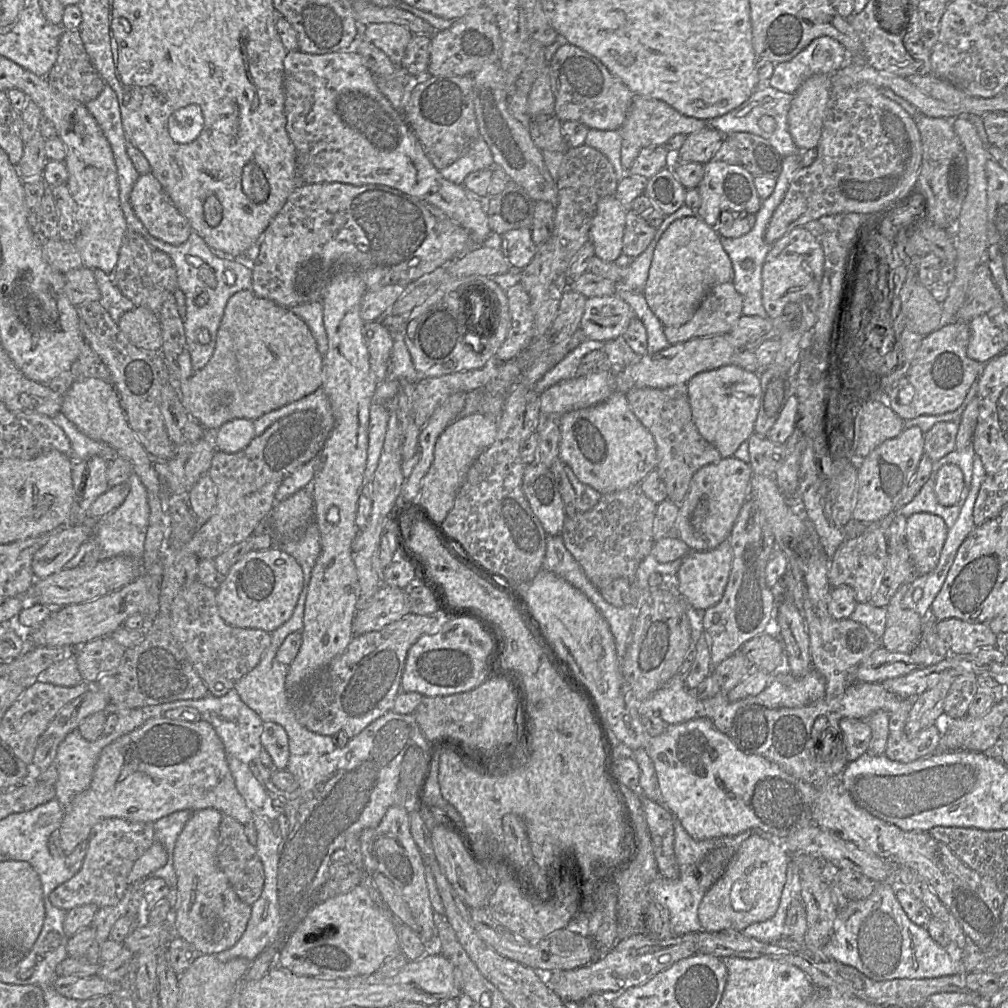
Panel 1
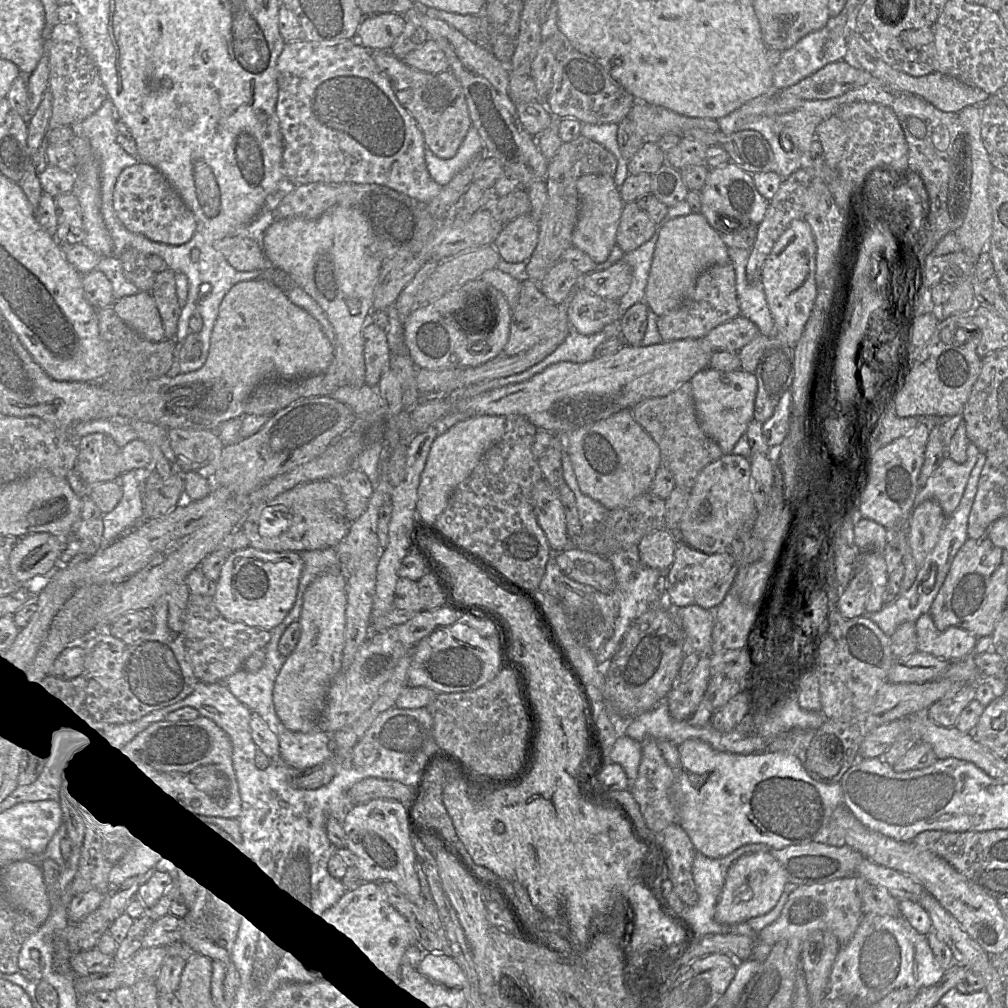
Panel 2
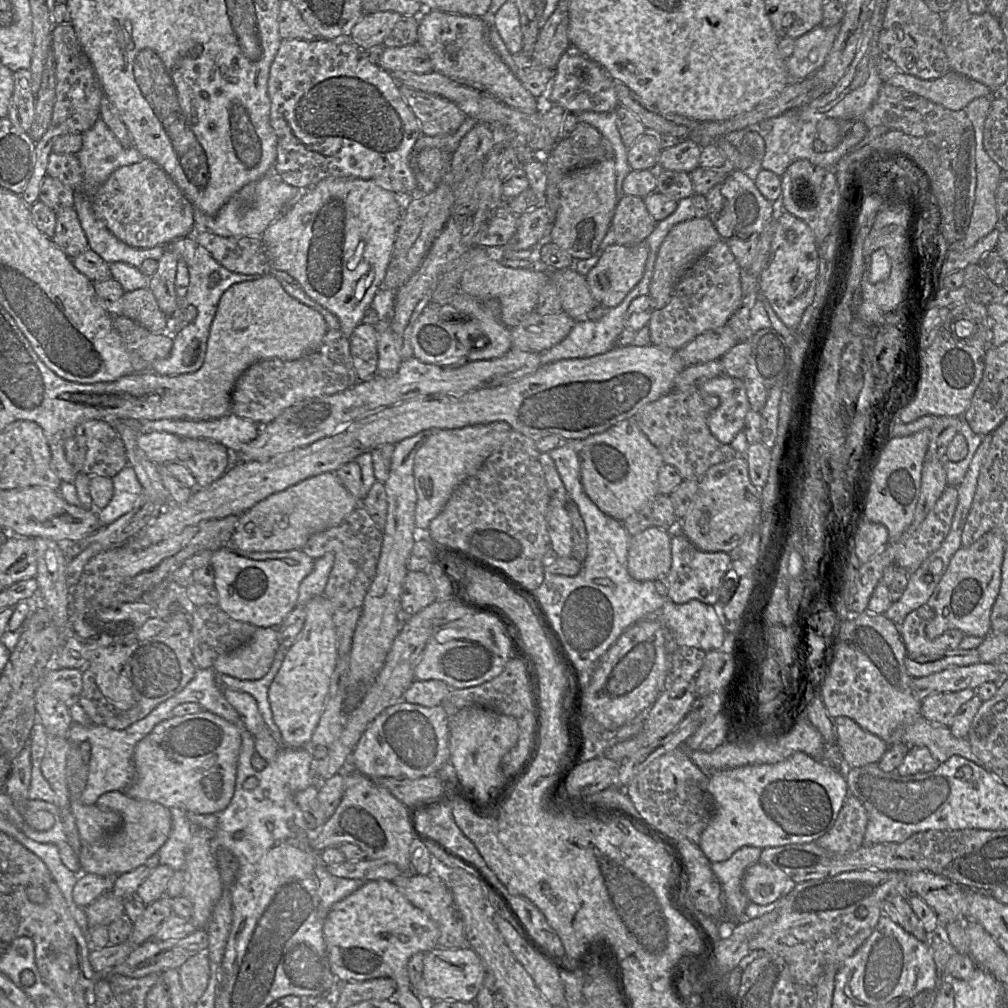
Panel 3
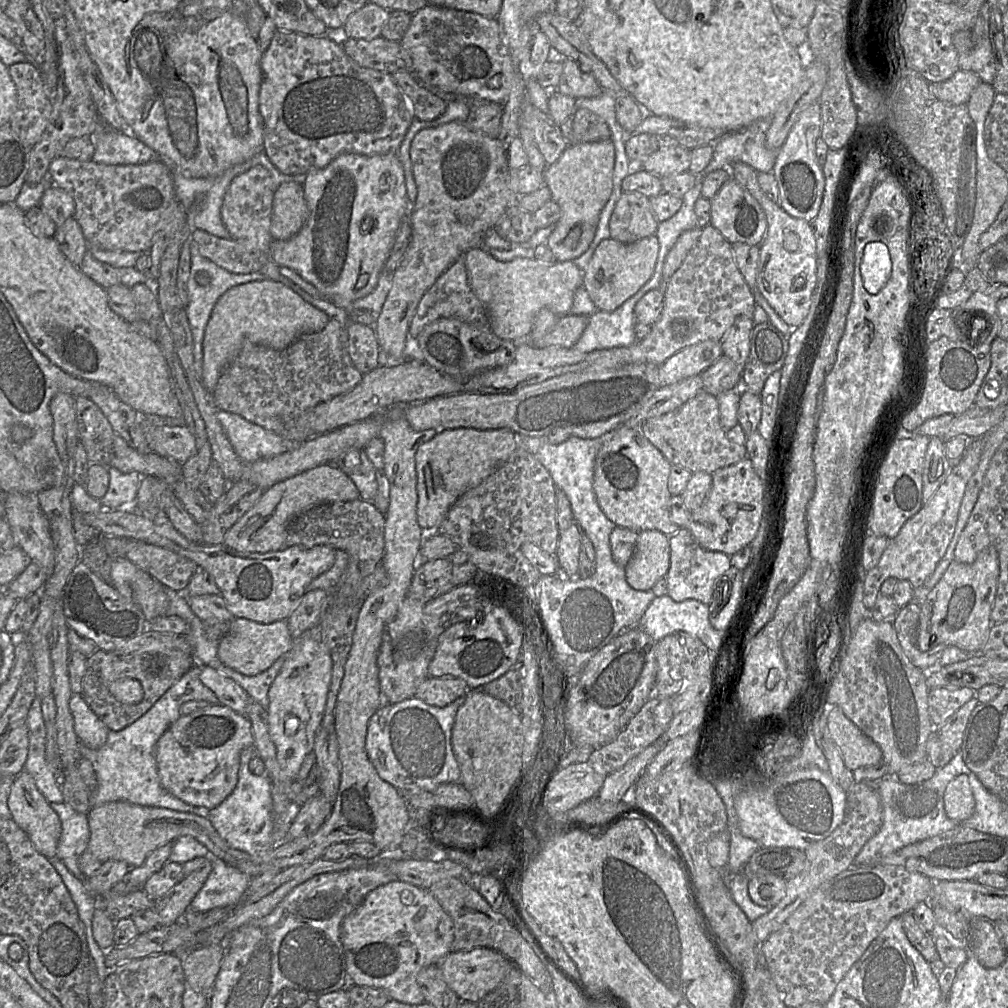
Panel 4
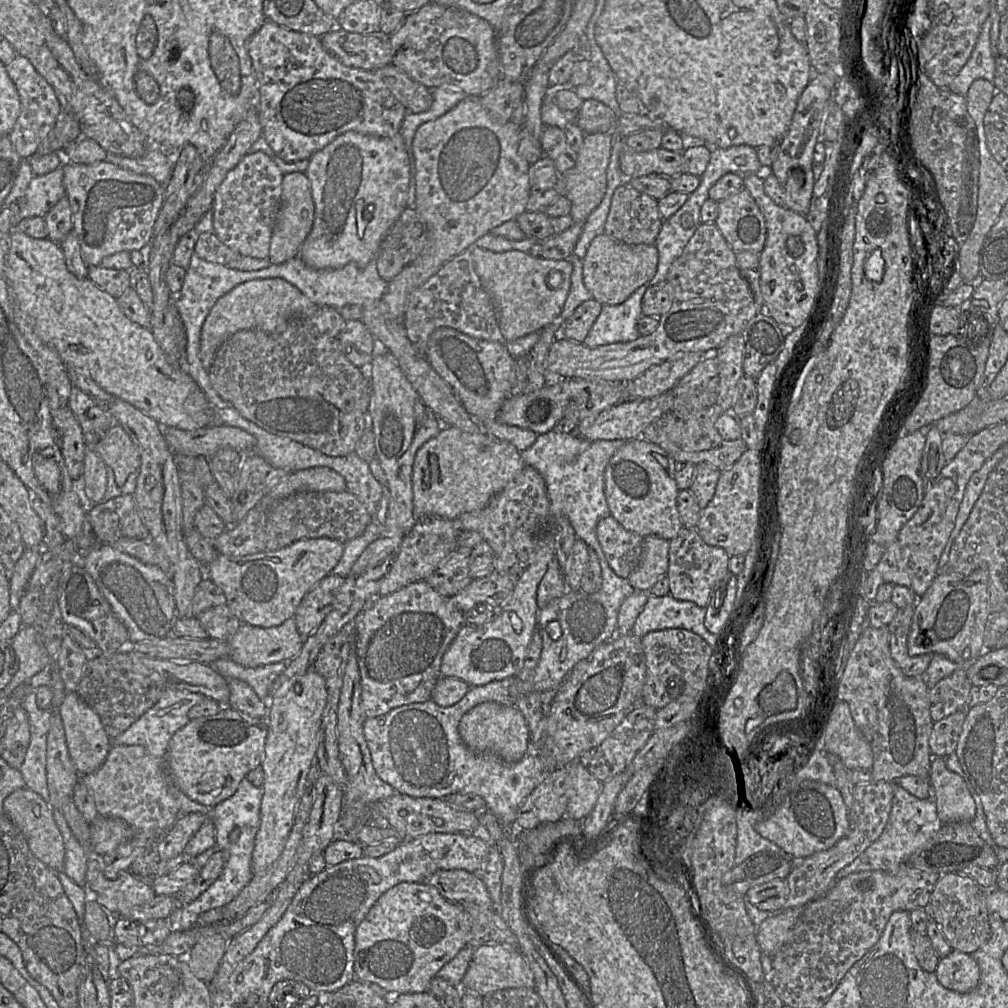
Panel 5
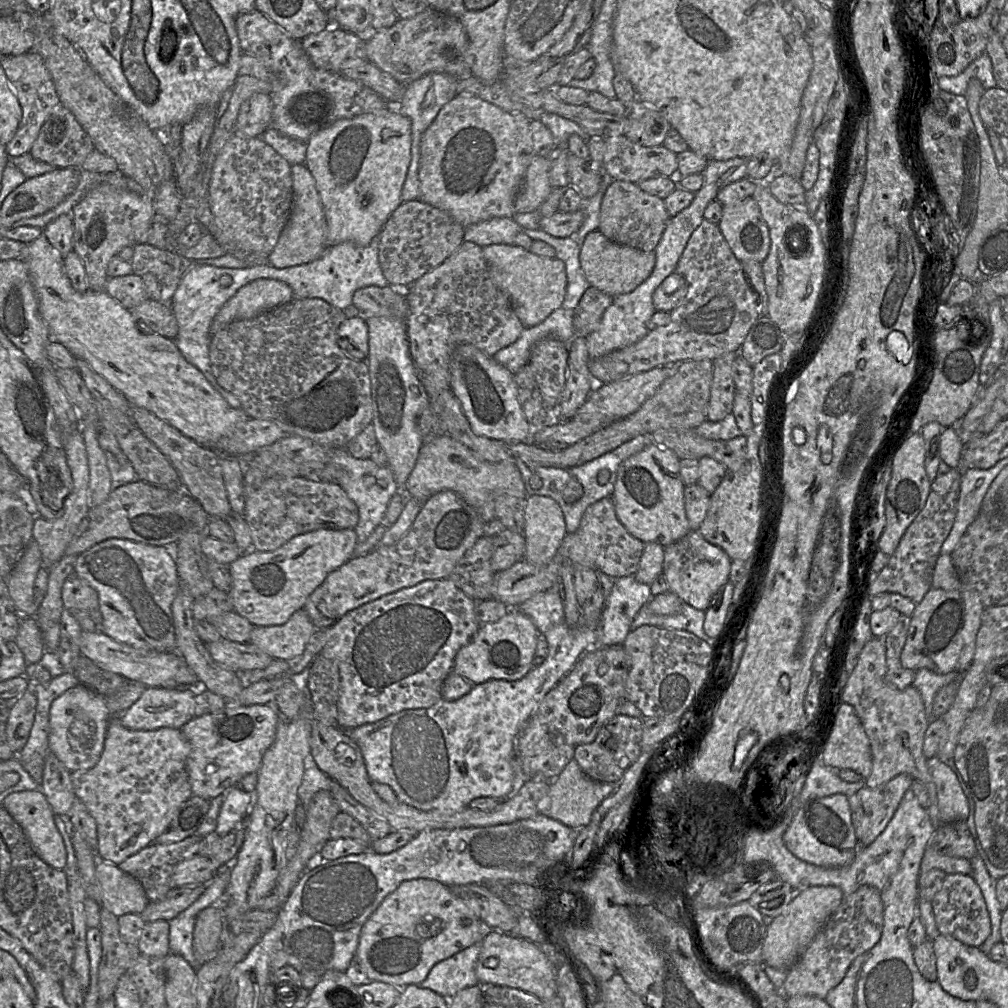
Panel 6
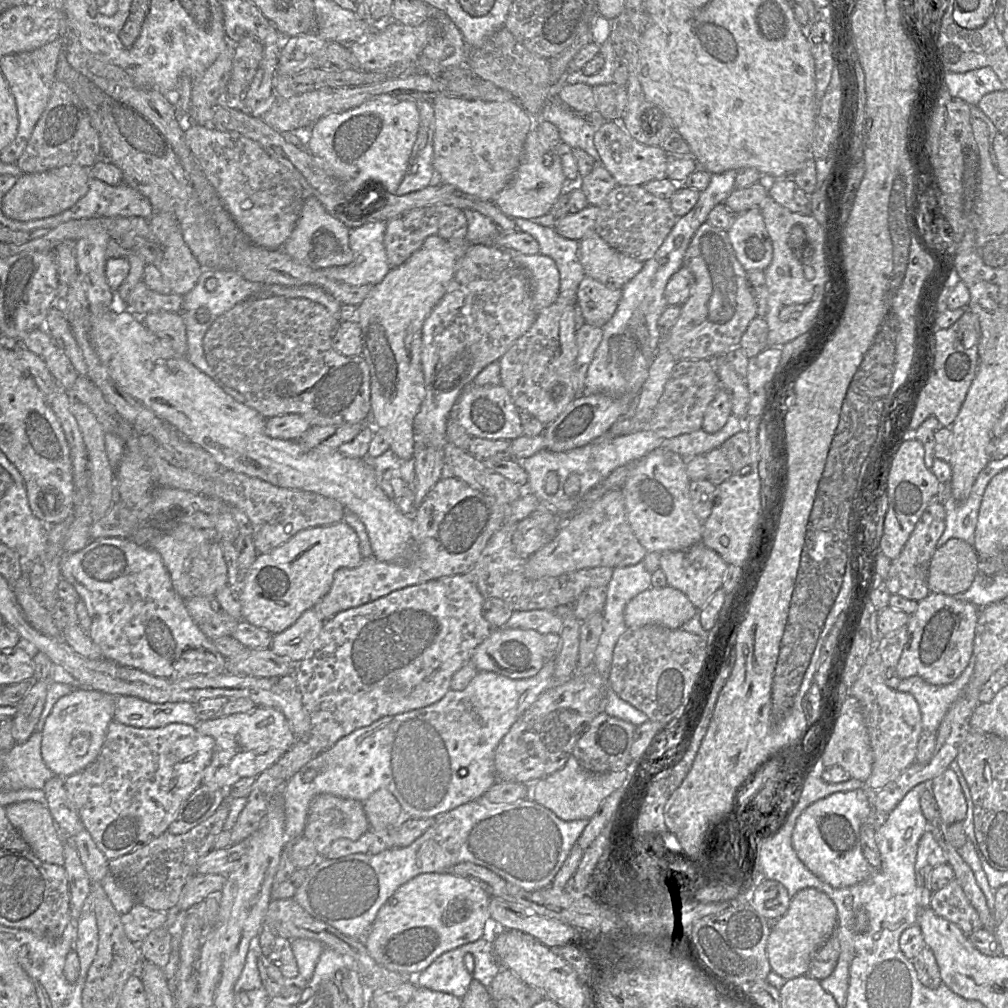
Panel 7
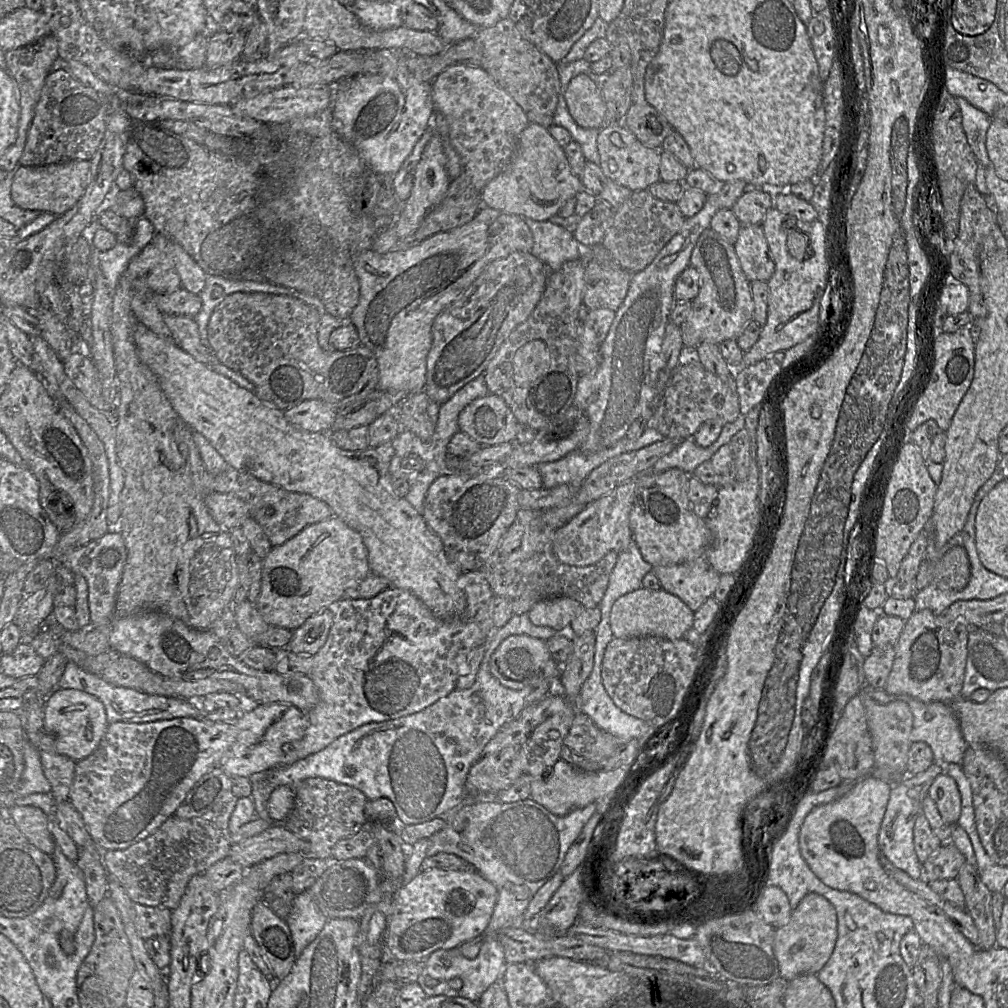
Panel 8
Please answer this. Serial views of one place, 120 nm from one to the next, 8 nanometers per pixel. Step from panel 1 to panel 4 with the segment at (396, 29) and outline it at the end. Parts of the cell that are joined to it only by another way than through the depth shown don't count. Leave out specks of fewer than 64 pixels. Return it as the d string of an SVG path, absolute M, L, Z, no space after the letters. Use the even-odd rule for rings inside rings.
M367 2L348 17L343 28L348 38L373 40L381 36L389 13L385 8Z

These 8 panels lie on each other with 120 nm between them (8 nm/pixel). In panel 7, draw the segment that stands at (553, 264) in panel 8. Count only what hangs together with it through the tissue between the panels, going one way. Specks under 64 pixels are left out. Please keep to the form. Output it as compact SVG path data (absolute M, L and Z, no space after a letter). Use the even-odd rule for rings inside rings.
M512 218L518 229L529 233L539 243L539 254L552 258L559 270L560 288L559 295L564 298L576 298L580 282L586 276L585 271L579 260L579 241L567 239L559 235L554 227L542 226L531 220L524 218Z

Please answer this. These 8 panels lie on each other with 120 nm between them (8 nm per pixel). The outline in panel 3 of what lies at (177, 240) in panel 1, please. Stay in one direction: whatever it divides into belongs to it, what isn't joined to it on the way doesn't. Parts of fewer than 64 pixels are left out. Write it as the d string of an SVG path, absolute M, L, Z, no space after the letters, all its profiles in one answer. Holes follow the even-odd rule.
M150 158L121 166L90 197L95 216L121 241L136 248L167 245L195 232L194 207L166 171Z

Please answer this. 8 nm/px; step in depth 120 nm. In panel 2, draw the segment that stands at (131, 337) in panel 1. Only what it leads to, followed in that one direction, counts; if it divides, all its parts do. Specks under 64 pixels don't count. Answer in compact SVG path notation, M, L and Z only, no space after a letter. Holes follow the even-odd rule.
M150 292L122 297L114 302L113 309L143 339L154 343L165 339L162 320Z

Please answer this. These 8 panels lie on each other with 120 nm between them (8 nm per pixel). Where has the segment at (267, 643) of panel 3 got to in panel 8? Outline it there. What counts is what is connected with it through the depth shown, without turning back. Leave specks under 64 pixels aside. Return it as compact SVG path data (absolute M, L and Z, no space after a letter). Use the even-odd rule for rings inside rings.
M332 608L316 613L292 632L286 649L299 656L313 657L325 644L332 624Z

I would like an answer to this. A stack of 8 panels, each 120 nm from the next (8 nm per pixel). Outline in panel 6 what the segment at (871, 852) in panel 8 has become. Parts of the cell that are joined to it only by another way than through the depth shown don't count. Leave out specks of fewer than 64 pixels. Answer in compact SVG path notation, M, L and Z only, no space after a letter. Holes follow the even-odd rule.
M833 794L808 800L798 809L783 834L787 849L798 859L822 867L841 867L853 861L858 850L848 796Z

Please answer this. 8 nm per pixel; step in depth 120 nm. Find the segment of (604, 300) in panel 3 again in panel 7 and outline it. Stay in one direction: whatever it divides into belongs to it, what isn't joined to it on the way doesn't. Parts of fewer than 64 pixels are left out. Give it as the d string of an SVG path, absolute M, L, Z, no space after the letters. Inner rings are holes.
M595 230L579 241L579 260L587 276L619 289L644 265L644 262L610 247Z

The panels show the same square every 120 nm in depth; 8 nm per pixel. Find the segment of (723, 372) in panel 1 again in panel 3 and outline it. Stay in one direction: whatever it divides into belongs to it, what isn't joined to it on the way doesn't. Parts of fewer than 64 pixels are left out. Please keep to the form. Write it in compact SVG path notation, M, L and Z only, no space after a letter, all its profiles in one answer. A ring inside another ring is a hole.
M720 375L701 382L698 387L702 392L702 396L711 395L719 399L719 406L711 411L708 417L708 427L719 442L731 445L735 436L744 429L746 414L751 409L743 379Z

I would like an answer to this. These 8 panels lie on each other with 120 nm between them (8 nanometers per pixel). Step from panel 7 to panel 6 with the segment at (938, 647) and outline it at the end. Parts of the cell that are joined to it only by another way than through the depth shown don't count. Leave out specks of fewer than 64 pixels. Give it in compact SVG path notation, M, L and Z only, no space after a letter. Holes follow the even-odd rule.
M962 586L959 590L945 591L931 587L922 601L916 604L904 648L901 664L906 669L921 668L936 674L957 672L963 674L972 664L977 633L985 607L978 592Z

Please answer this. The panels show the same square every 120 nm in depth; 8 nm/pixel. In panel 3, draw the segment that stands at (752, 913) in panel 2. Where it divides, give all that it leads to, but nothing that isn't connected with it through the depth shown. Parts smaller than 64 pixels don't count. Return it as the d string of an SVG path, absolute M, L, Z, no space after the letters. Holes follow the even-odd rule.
M756 862L746 870L742 886L749 901L767 905L783 897L787 881L783 871Z

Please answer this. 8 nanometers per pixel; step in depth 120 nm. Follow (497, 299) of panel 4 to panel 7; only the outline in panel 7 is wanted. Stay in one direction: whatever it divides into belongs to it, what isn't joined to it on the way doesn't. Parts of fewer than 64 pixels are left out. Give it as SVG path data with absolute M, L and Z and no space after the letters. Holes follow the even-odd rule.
M504 248L504 250L526 271L537 314L553 304L559 296L560 288L560 274L555 261L539 253L527 255L512 248Z

